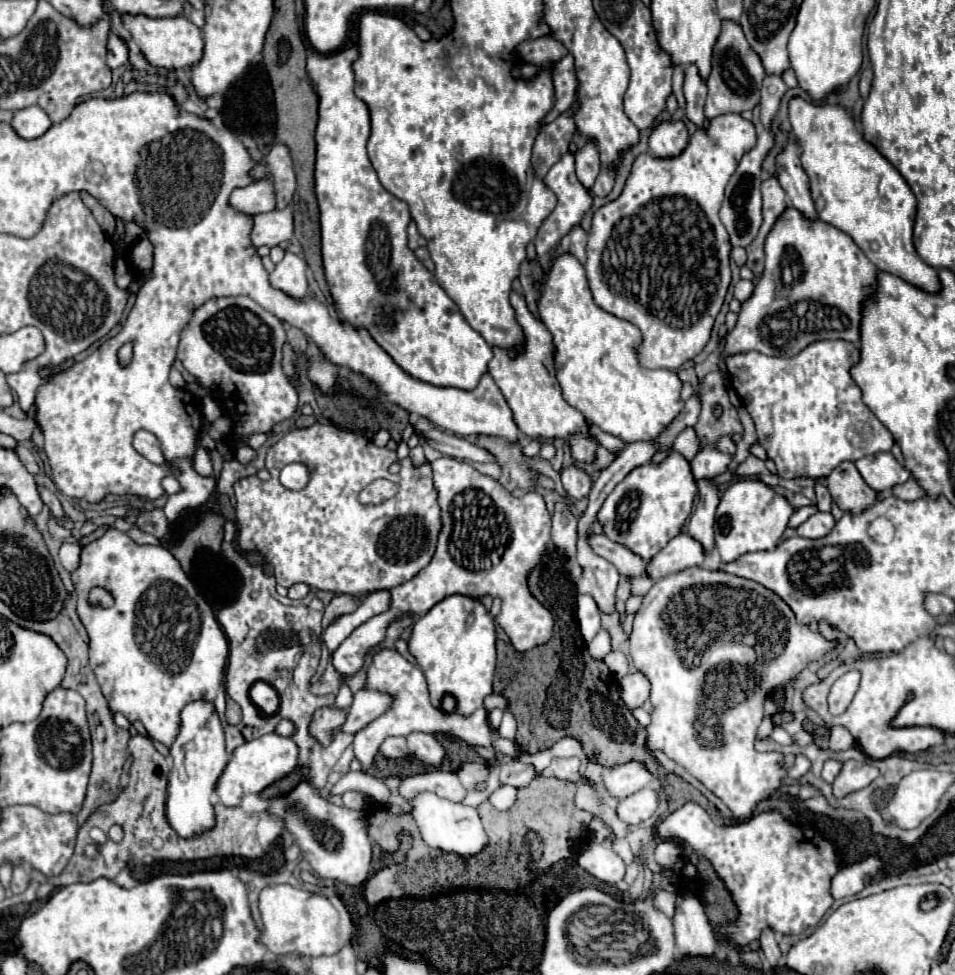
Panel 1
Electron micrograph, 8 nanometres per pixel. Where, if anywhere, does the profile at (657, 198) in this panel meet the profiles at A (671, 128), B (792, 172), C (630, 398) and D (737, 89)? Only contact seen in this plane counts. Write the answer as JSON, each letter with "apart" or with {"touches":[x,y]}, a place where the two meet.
{"A":{"touches":[670,157]},"B":"apart","C":{"touches":[627,321]},"D":{"touches":[723,114]}}

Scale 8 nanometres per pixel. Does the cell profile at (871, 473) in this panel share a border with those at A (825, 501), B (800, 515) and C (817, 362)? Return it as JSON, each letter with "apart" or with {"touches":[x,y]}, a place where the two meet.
{"A":"apart","B":"apart","C":{"touches":[871,454]}}

